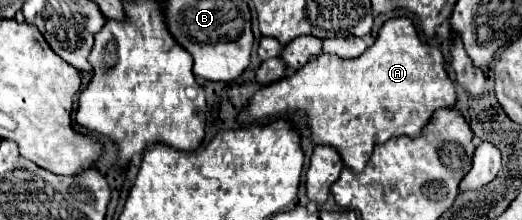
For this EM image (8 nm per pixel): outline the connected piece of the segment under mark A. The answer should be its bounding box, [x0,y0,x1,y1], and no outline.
[240,16,456,204]

